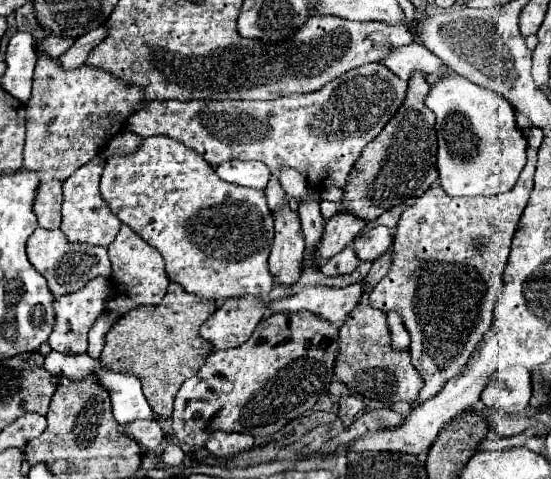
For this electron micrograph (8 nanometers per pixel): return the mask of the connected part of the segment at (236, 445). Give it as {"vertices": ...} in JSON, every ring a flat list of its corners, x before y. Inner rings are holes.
{"vertices":[[216,431,212,433,212,439,206,445,210,449,210,453,218,455,218,457,230,457,234,453,240,451,248,451,254,447,254,439,250,435,240,435,240,433,224,433,224,431]]}

